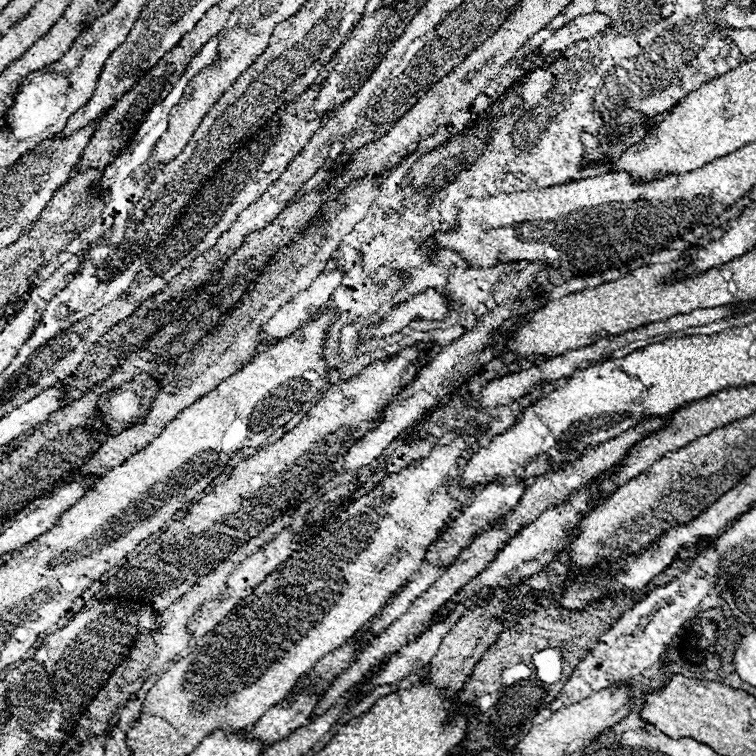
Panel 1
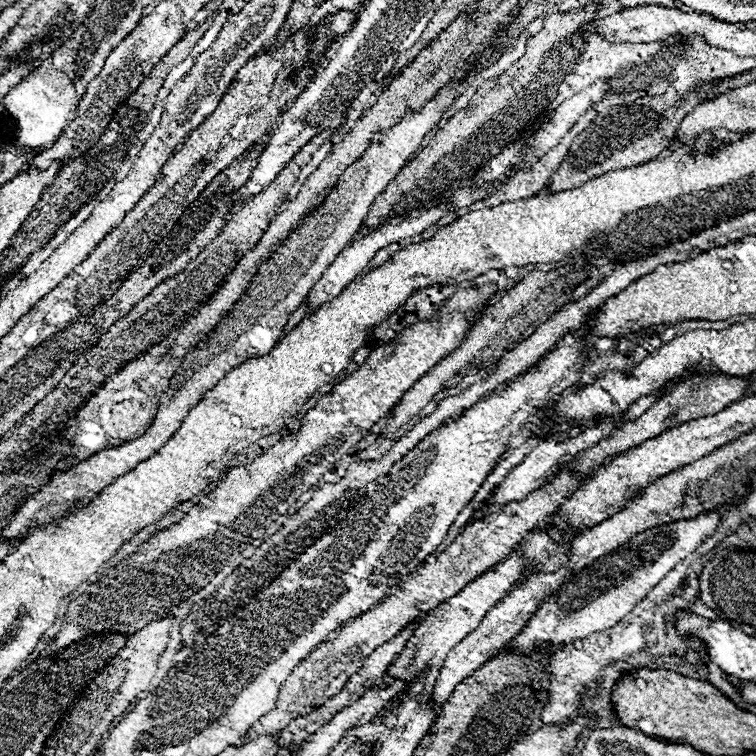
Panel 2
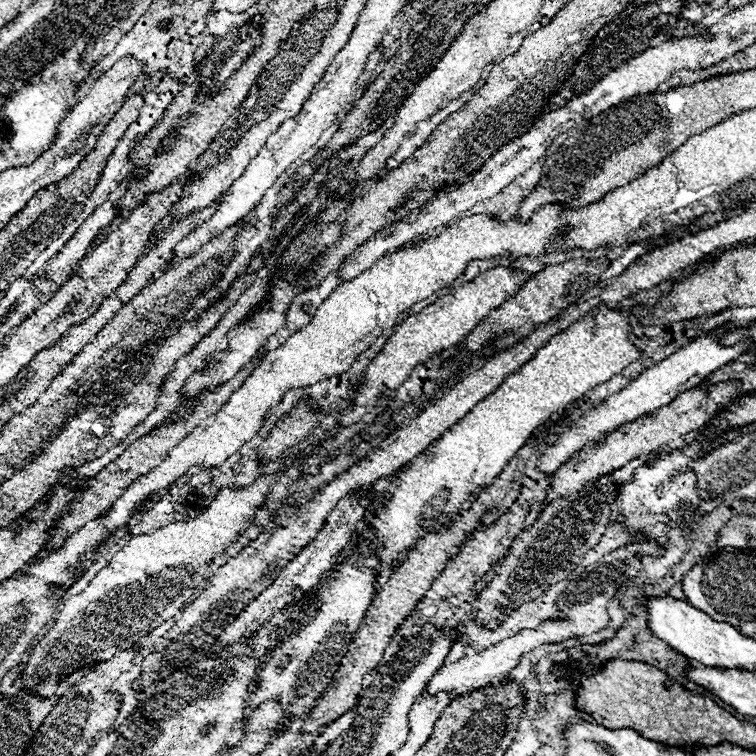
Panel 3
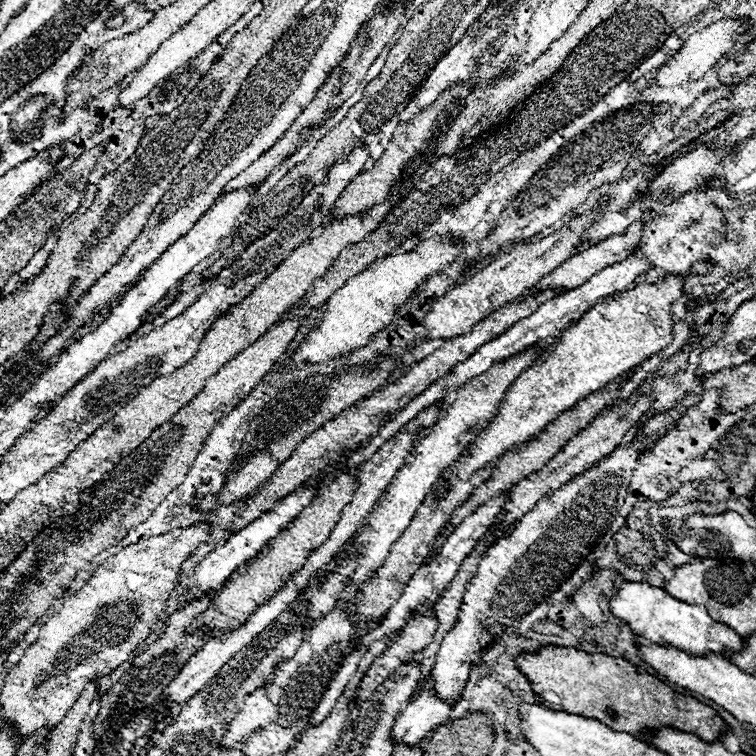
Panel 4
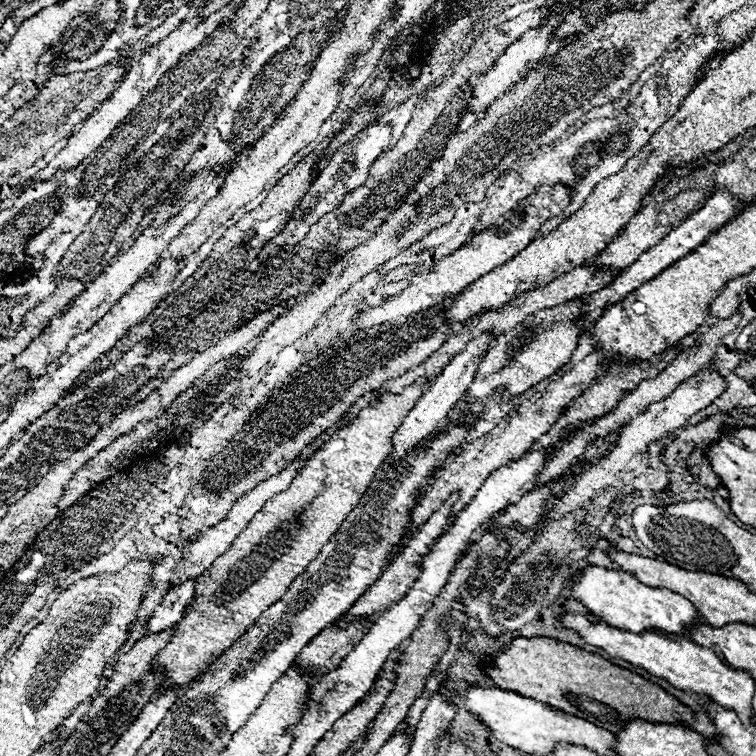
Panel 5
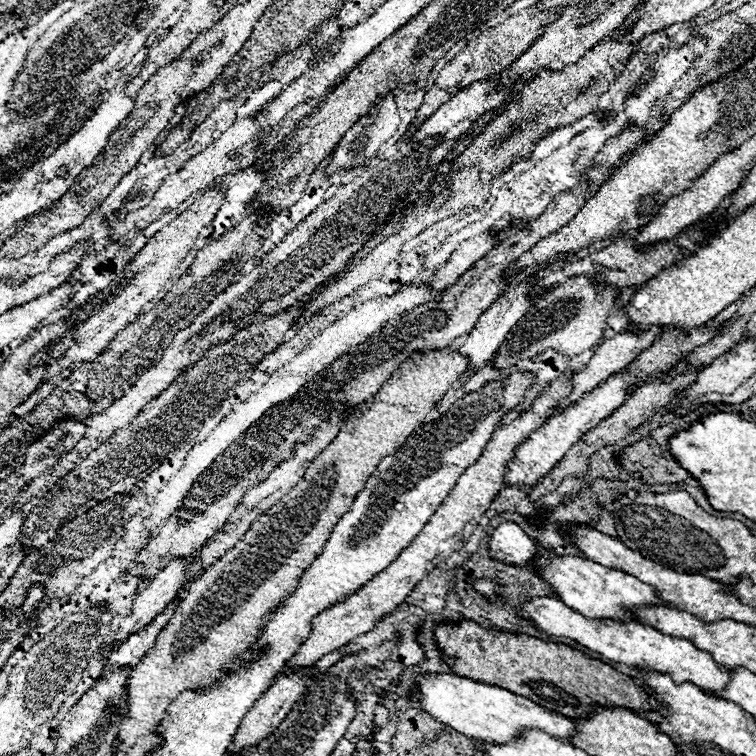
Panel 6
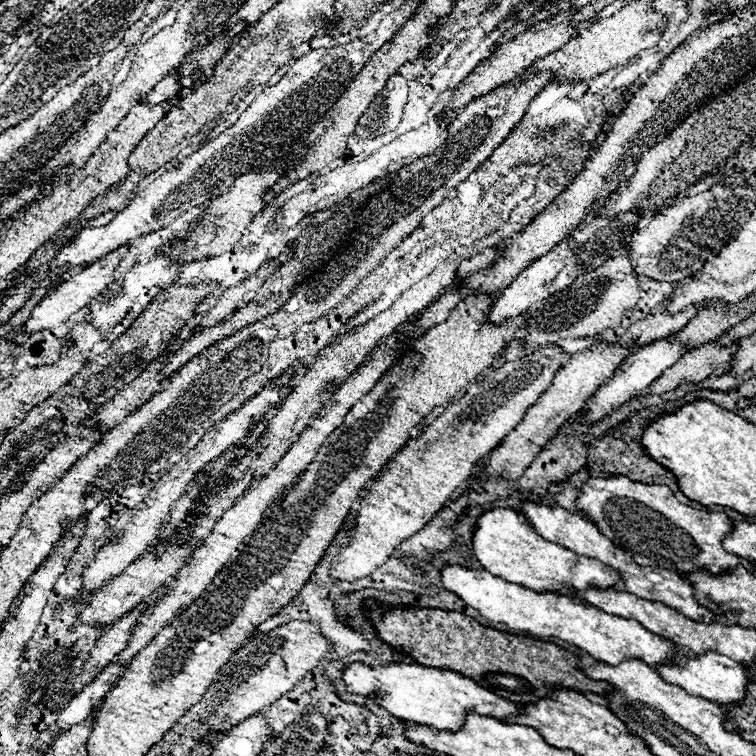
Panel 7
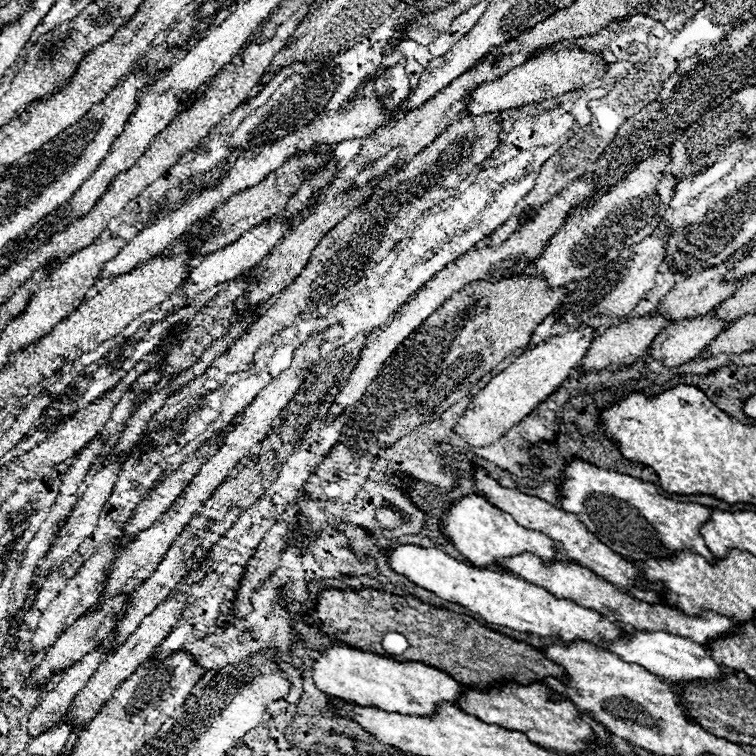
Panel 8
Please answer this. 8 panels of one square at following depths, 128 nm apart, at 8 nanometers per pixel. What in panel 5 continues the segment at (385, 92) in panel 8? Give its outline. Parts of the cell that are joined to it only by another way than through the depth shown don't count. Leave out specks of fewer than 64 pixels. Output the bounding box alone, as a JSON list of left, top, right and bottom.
[262,124,392,260]

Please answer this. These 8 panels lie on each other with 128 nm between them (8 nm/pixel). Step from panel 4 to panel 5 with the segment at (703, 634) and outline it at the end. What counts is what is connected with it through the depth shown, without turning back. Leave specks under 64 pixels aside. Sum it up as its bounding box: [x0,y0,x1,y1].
[572,564,704,634]

